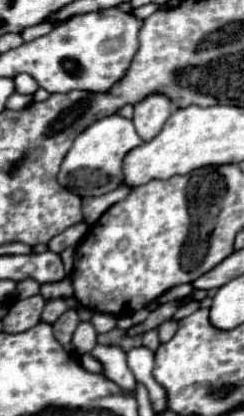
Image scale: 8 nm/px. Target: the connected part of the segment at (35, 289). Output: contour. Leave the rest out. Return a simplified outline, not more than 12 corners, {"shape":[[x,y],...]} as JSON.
{"shape":[[32,278],[17,283],[16,296],[25,299],[39,294],[40,284]]}

